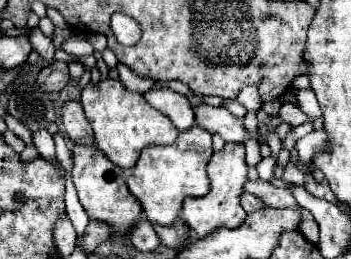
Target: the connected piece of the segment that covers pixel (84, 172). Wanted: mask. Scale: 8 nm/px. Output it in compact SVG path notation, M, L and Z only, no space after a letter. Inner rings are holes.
M72 147L74 157L74 185L78 191L78 199L88 213L92 221L104 221L112 227L114 233L128 233L144 211L140 211L140 203L136 203L136 197L128 191L124 179L120 177L120 167L106 159L106 155L98 147Z

